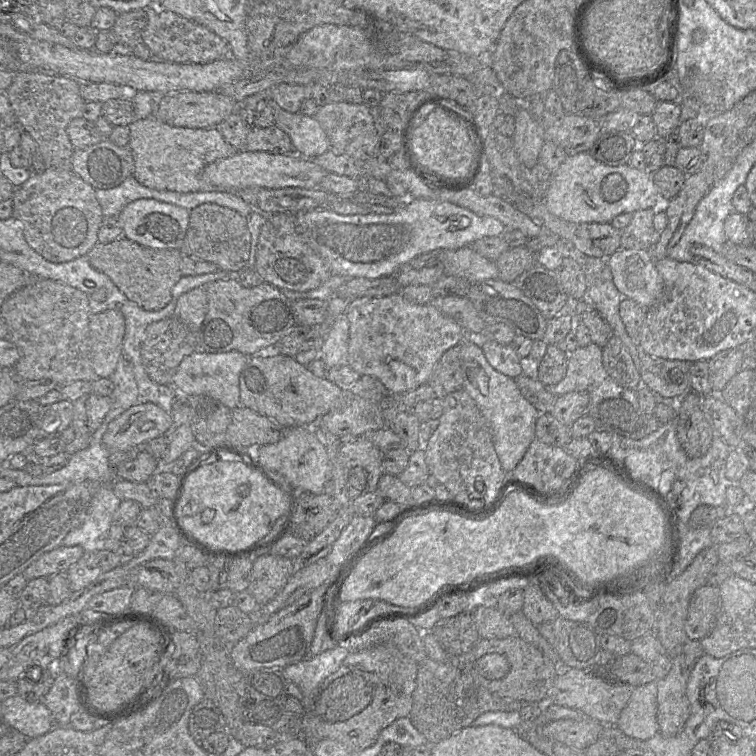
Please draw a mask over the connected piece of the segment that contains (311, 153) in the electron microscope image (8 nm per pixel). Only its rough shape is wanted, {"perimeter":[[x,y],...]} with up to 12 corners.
{"perimeter":[[273,99],[275,125],[295,153],[314,158],[329,150],[315,117],[282,109]]}

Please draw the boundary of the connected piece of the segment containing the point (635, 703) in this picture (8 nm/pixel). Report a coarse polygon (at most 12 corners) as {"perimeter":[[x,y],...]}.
{"perimeter":[[656,681],[635,687],[616,727],[647,741],[658,732]]}

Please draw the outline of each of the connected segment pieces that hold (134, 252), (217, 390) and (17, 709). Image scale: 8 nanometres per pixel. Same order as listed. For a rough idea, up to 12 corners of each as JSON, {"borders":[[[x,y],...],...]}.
{"borders":[[[124,236],[86,255],[146,311],[171,301],[179,249]],[[197,350],[172,385],[234,410],[249,356]],[[16,694],[1,702],[6,722],[26,739],[48,733],[42,701]]]}

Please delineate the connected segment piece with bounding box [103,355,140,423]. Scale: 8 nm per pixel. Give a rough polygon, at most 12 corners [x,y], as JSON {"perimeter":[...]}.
{"perimeter":[[122,355],[109,377],[114,390],[103,423],[140,401],[130,362]]}

